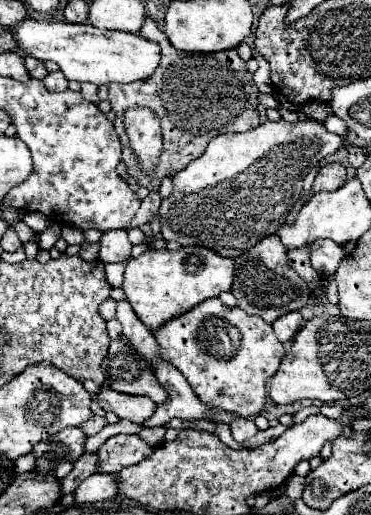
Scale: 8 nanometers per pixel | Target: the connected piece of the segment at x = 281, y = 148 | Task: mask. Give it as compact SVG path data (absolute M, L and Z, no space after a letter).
M285 119L265 121L245 133L223 133L211 139L205 153L173 177L175 191L159 207L163 239L177 241L179 245L205 245L223 257L239 257L263 237L277 233L279 225L285 223L289 211L301 197L301 179L341 145L343 139L337 133L329 133L325 125L315 119L295 123L287 123Z

